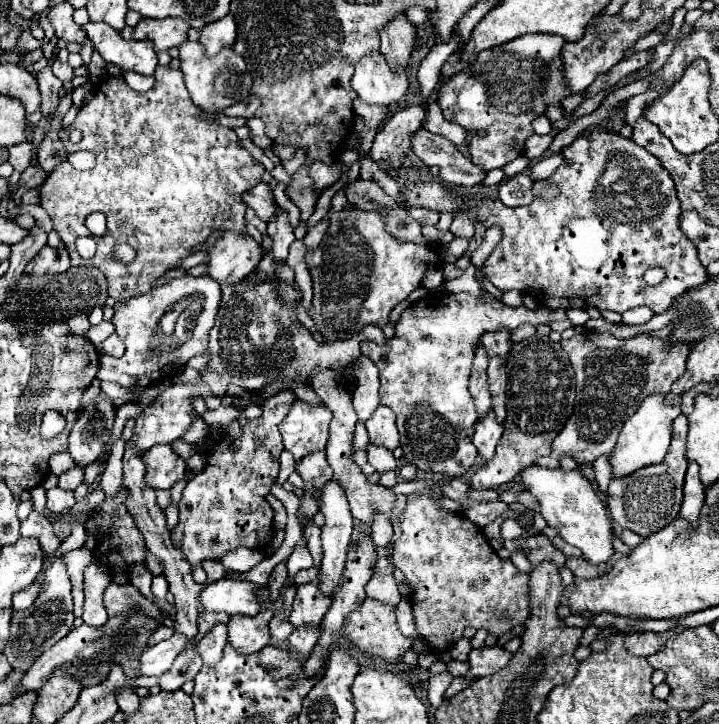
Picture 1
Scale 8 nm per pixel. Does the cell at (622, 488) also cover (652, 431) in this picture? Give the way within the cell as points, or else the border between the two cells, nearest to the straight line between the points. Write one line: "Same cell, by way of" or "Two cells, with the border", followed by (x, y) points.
Two cells, with the border (613, 478), (628, 478), (629, 475), (641, 470), (643, 467), (664, 463), (672, 439), (673, 421), (682, 414)

